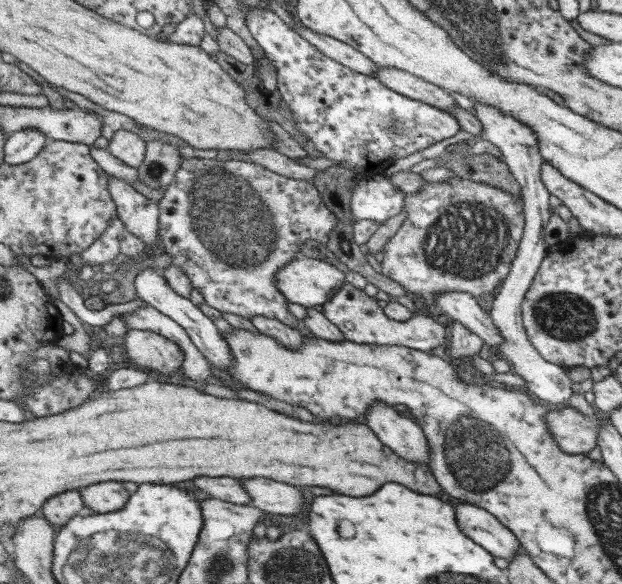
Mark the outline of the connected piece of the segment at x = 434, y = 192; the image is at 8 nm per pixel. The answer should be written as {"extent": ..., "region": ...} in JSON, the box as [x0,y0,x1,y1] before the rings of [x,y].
{"extent":[381,176,524,311],"region":[[[455,176],[441,182],[423,183],[419,192],[406,194],[402,210],[406,213],[406,218],[402,221],[402,224],[397,228],[395,235],[387,242],[385,249],[382,251],[384,257],[381,262],[381,273],[394,279],[395,283],[398,283],[407,294],[417,293],[417,295],[421,295],[423,298],[420,298],[418,303],[423,309],[432,311],[434,299],[437,298],[439,294],[445,294],[447,292],[467,292],[474,298],[476,296],[489,298],[494,287],[499,285],[499,282],[501,282],[508,274],[509,266],[515,257],[524,228],[524,215],[521,200],[516,199],[516,197],[512,197],[512,195],[495,187],[487,186],[483,183],[463,180]]]}

